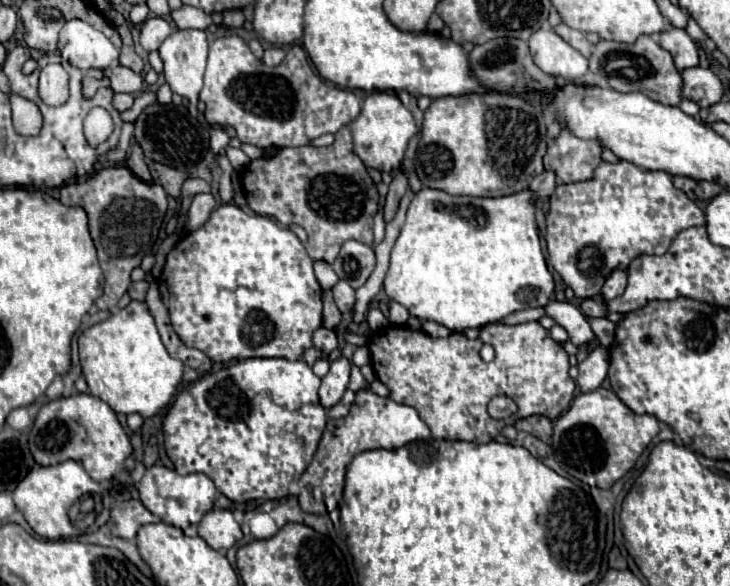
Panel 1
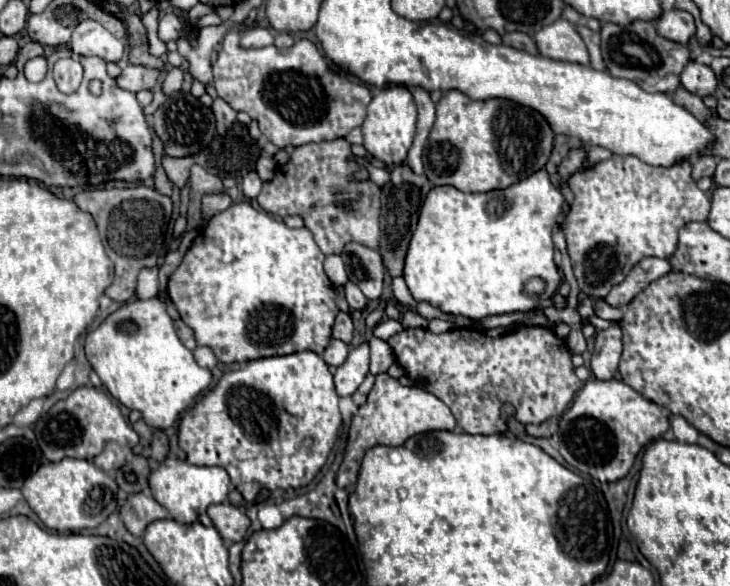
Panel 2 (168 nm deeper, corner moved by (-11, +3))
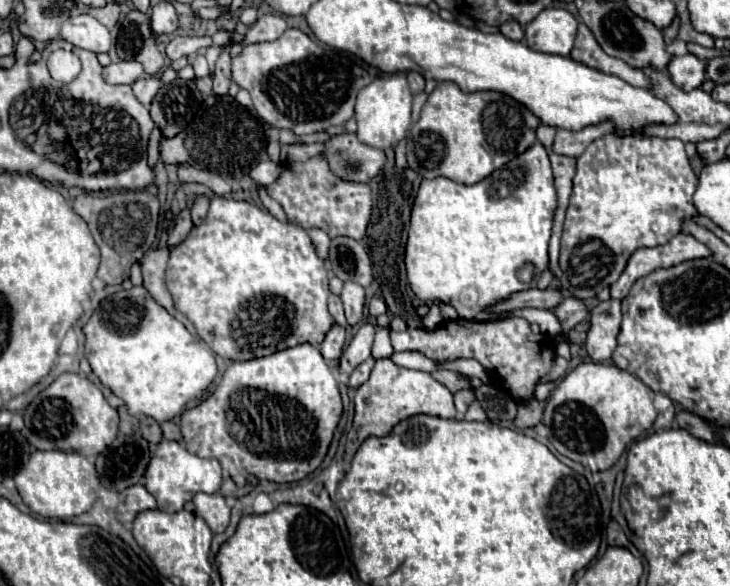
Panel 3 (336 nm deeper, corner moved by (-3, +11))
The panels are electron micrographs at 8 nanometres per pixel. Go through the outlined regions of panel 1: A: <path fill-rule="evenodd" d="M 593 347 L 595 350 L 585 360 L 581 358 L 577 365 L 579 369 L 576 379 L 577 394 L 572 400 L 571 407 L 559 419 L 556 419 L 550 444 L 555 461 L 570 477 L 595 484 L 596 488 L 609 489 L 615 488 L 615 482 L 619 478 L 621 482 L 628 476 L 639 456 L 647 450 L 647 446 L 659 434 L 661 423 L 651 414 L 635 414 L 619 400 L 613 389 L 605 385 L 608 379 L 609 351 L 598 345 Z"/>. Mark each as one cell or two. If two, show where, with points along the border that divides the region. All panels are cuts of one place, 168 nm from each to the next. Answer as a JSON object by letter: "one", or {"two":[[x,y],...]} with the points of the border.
{"A":{"two":[[605,385],[591,391],[577,392]]}}

